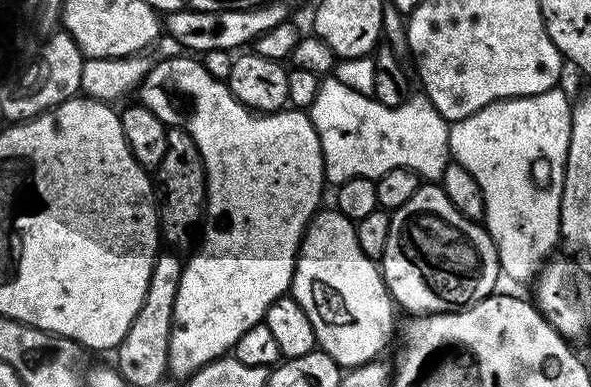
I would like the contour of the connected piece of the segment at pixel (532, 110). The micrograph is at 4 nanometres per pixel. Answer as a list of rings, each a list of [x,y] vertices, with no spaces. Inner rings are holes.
[[[561,87],[554,88],[544,94],[535,96],[516,96],[513,100],[497,100],[495,104],[484,106],[476,114],[472,114],[463,120],[455,120],[449,125],[450,129],[450,155],[462,167],[470,171],[470,176],[476,178],[476,182],[482,191],[484,200],[560,200],[562,187],[564,186],[564,170],[568,158],[568,142],[570,141],[570,109],[571,97],[562,93]]]

